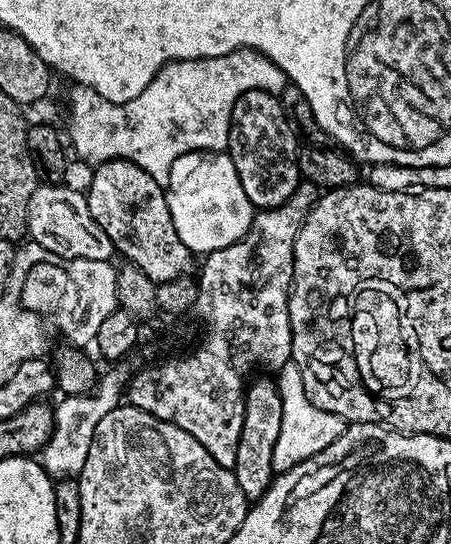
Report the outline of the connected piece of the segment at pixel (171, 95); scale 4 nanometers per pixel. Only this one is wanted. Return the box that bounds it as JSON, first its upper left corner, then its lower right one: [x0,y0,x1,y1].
[66,49,288,183]

